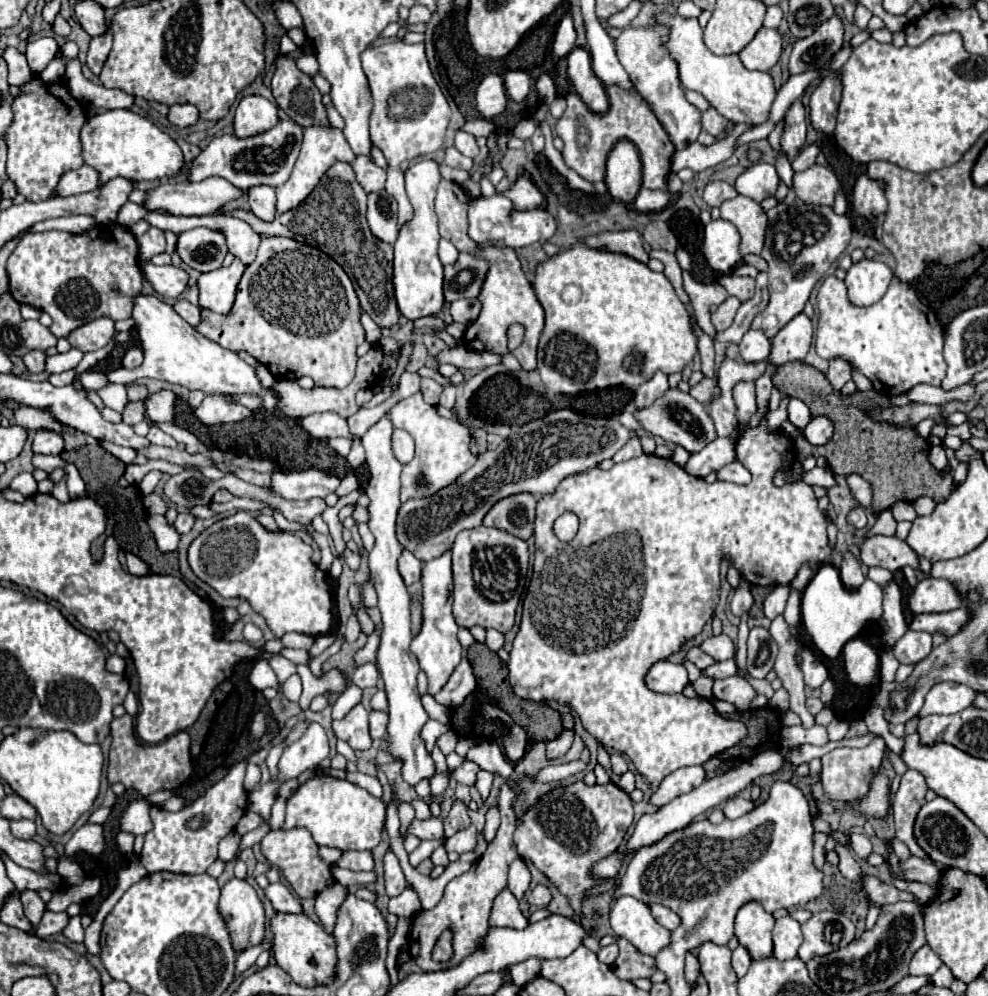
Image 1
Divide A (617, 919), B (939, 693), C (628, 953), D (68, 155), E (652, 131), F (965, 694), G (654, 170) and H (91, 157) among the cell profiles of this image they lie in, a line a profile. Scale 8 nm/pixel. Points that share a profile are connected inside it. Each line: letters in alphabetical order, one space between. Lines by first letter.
A
B F
C
D
E G
H

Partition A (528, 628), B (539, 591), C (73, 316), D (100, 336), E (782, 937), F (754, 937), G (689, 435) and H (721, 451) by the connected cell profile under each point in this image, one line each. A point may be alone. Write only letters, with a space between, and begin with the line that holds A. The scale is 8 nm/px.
A B
C
D
E
F
G
H

